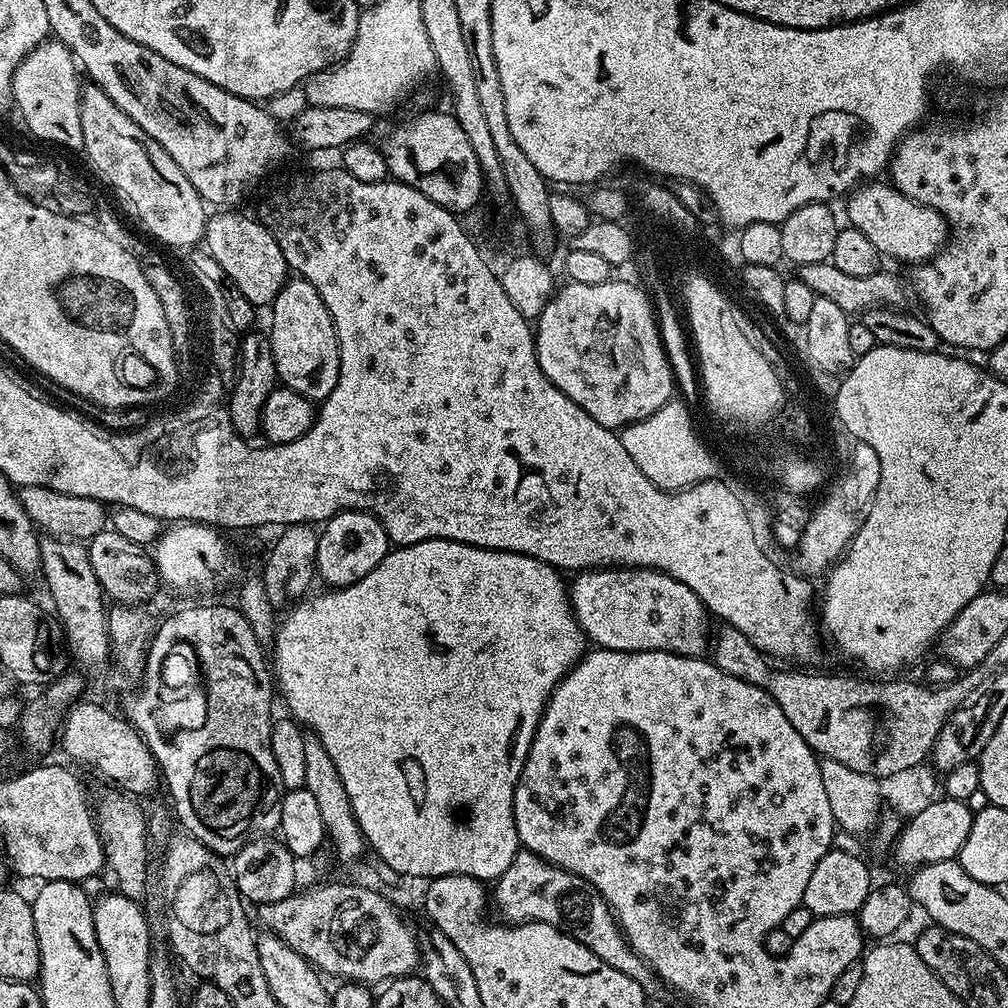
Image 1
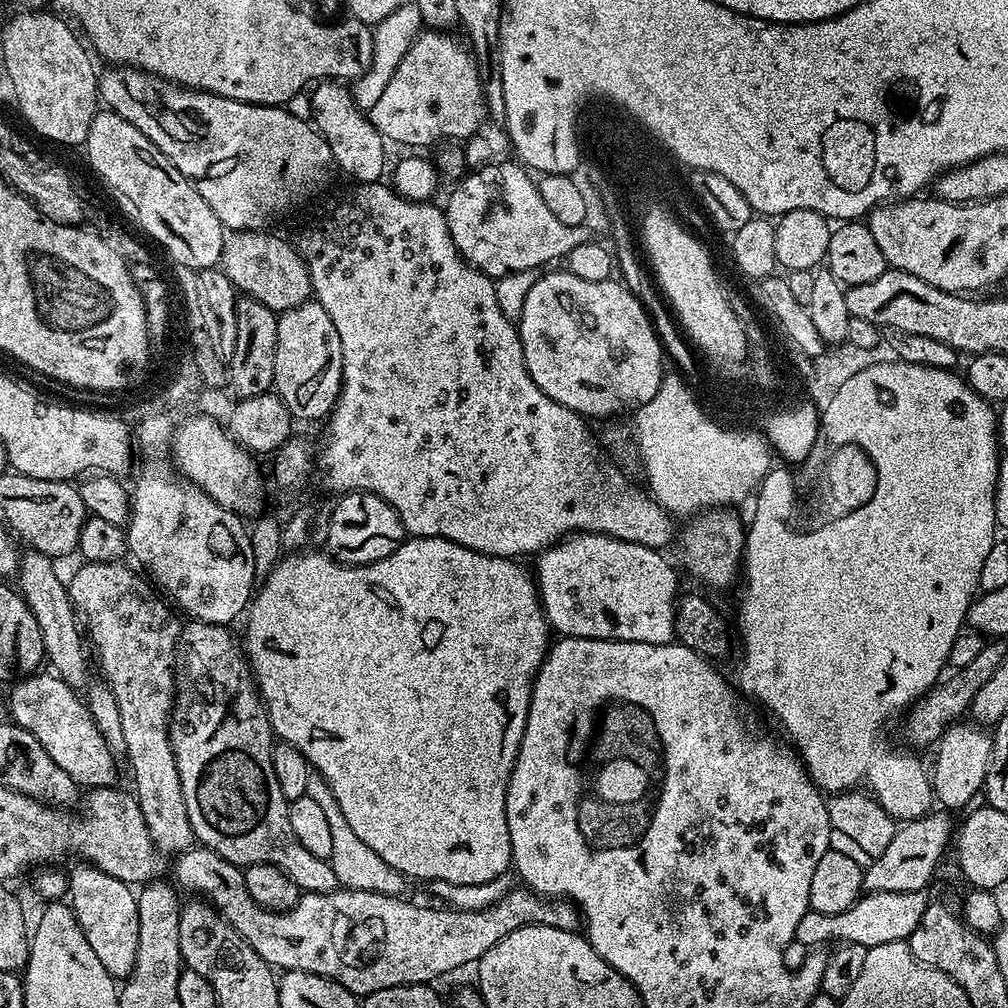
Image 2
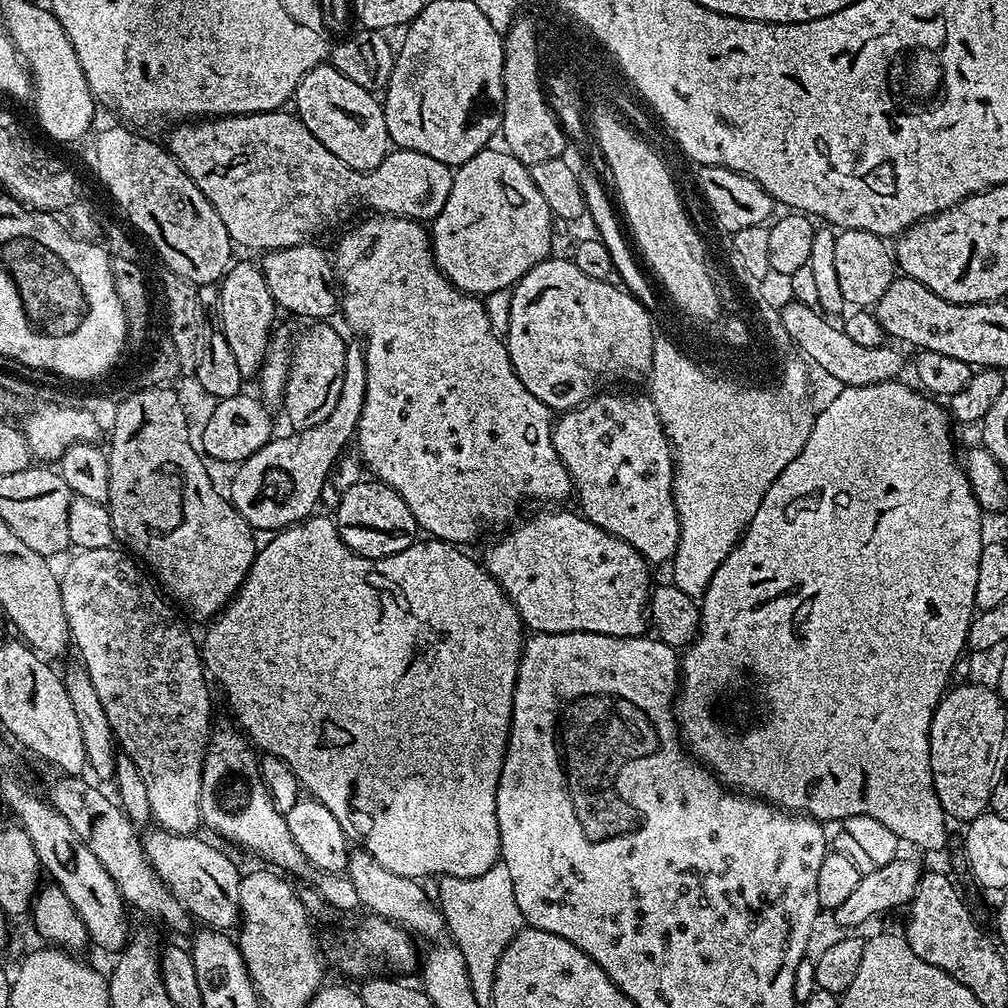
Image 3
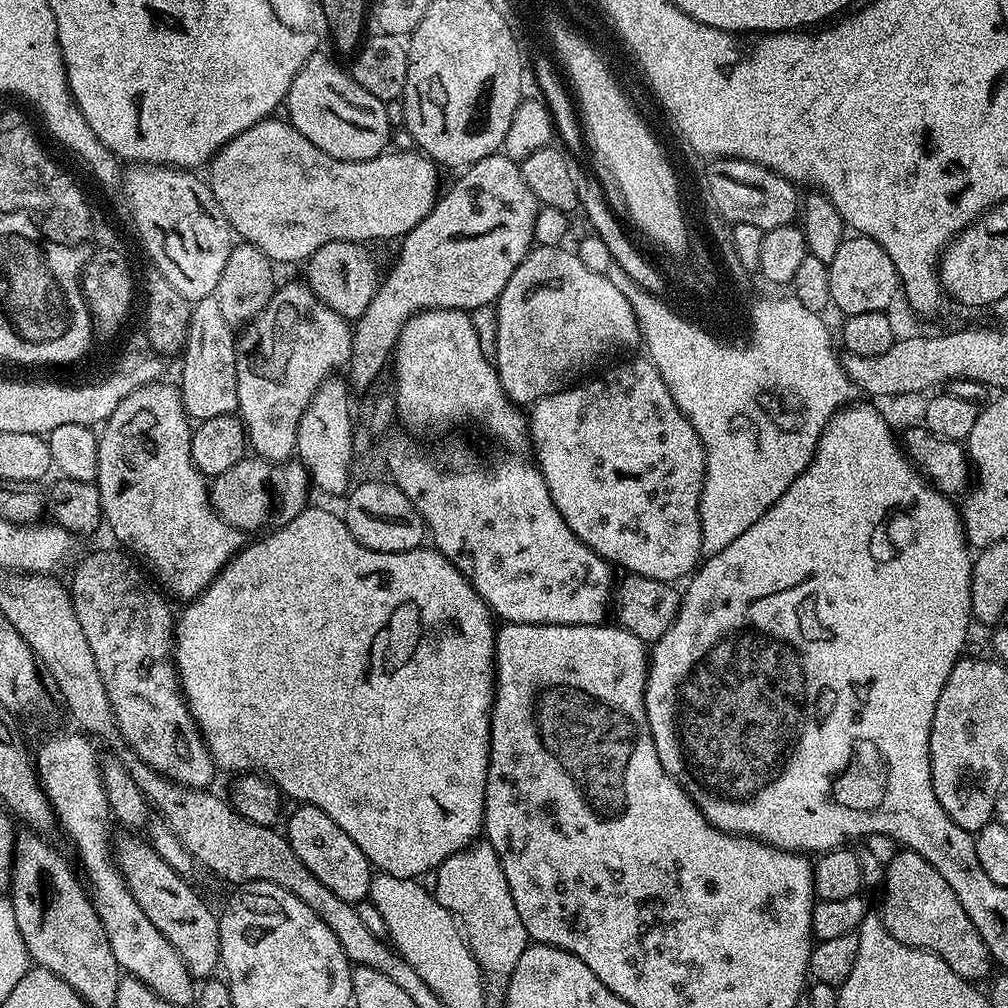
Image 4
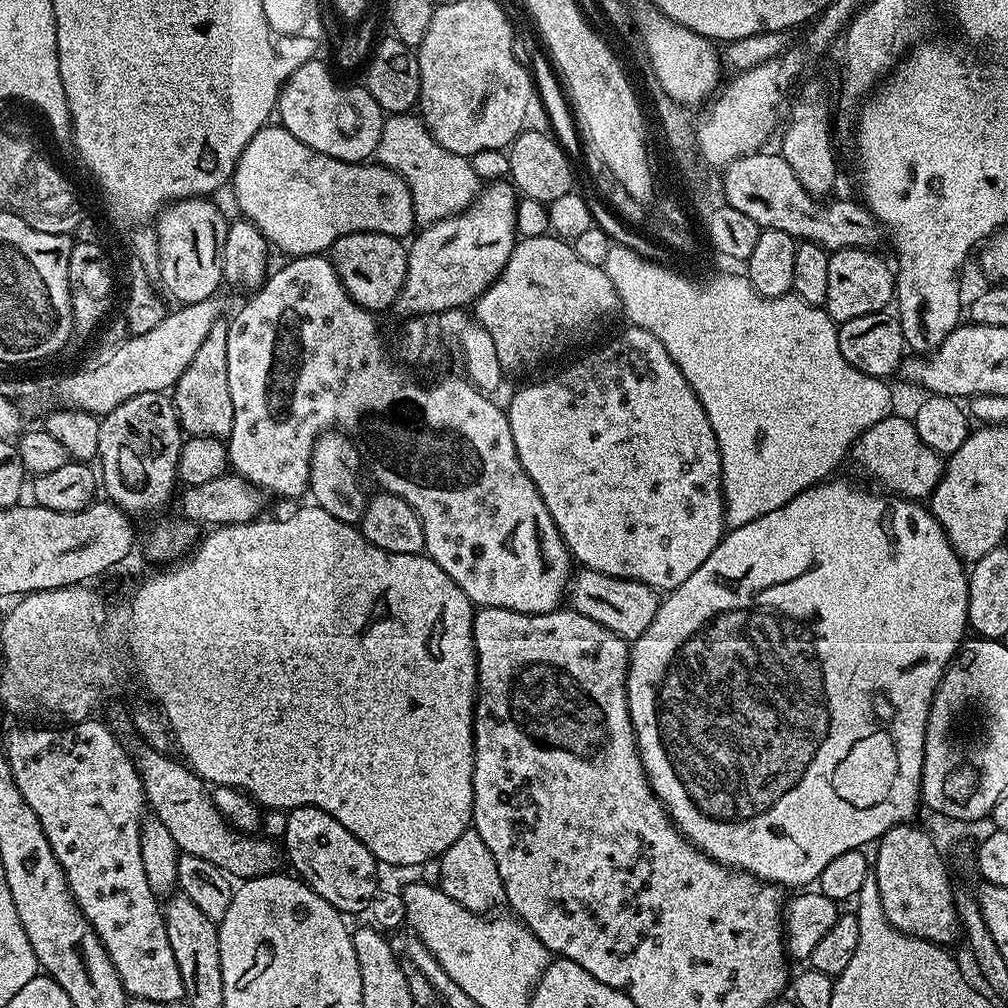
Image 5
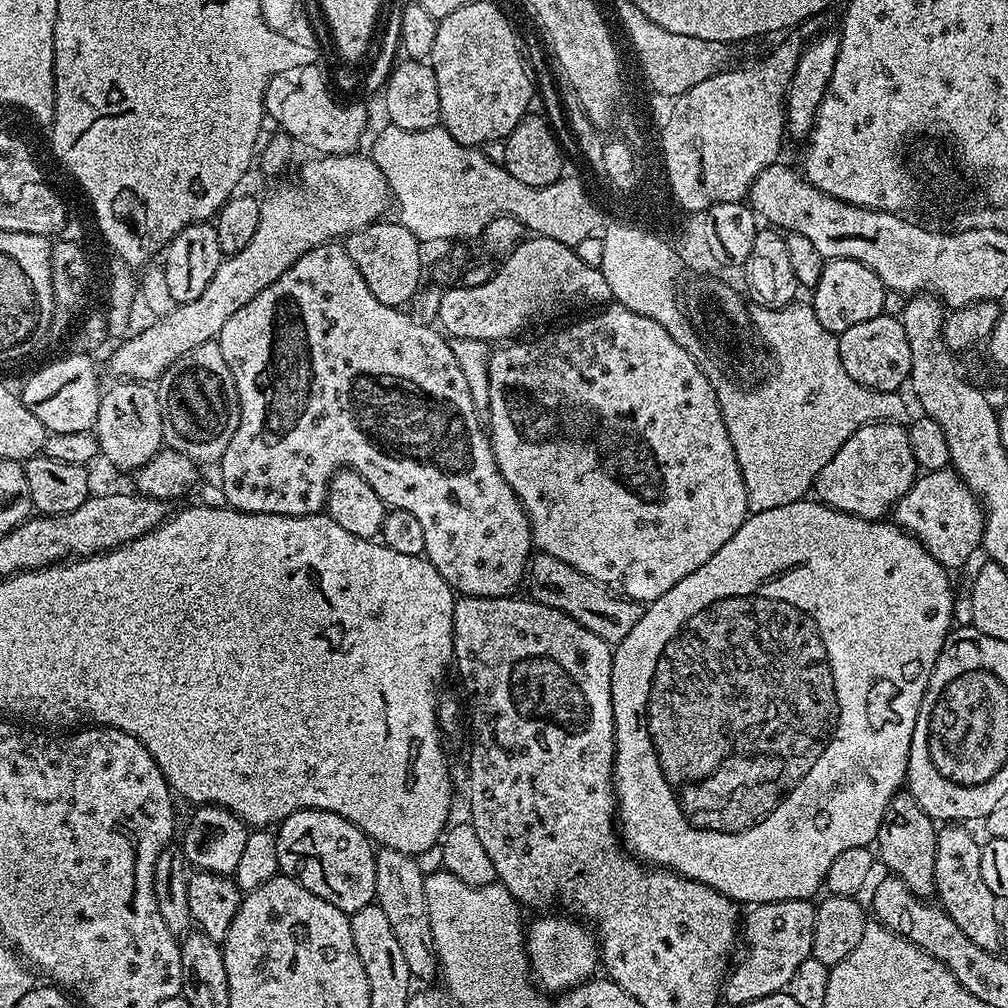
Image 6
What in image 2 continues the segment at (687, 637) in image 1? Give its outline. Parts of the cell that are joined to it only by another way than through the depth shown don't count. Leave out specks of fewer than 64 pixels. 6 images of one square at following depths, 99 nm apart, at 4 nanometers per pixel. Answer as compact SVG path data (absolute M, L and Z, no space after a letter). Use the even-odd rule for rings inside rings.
M578 532L563 540L559 544L553 544L550 548L545 548L543 552L535 557L536 568L534 567L534 579L536 581L536 591L540 593L540 605L544 607L544 617L548 619L551 631L565 636L581 636L591 640L621 640L622 642L650 642L651 644L671 644L674 640L676 630L676 609L674 605L678 600L676 592L676 572L664 561L663 551L642 546L641 544L631 544L625 540L619 540L613 536L603 536L597 532Z

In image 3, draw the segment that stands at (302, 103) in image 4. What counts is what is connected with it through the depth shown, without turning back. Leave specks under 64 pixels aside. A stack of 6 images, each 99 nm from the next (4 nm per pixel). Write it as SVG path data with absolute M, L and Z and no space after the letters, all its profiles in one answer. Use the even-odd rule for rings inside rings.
M325 62L305 74L296 87L295 104L295 115L300 117L306 130L310 130L334 158L342 158L346 166L369 172L388 157L390 141L383 103L373 93L358 86L358 82L350 82L350 78L333 68L331 63Z

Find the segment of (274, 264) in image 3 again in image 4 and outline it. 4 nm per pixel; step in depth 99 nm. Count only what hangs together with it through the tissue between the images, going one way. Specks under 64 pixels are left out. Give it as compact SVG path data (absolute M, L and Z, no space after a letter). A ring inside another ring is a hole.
M354 240L326 242L326 246L319 248L306 262L308 289L322 303L330 306L330 310L334 310L349 322L360 319L382 283L381 273L376 273L376 264L372 261L371 254L364 248L367 247L363 243Z

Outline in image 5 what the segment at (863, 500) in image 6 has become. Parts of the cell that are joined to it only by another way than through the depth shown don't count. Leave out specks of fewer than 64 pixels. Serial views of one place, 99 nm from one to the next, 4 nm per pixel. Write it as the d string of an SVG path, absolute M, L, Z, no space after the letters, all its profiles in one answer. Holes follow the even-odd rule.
M899 414L882 418L882 422L878 422L865 430L859 440L852 445L850 456L851 459L856 459L857 466L866 475L873 476L881 484L879 487L885 493L903 496L905 500L915 500L917 502L931 497L932 491L938 486L941 474L944 473L946 463L945 457L941 456L939 452L930 450L930 446L926 446L926 442L922 442L922 438L918 438L915 423L909 417L907 420L906 417L899 416Z

